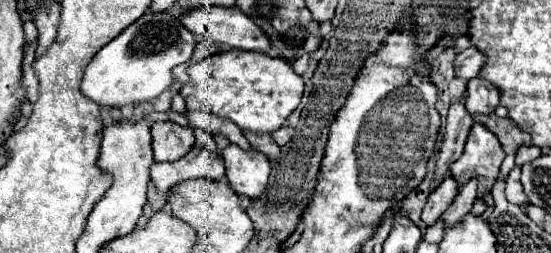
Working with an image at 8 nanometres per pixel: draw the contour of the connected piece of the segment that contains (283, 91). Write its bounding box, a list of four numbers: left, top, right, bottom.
[187,49,305,133]

